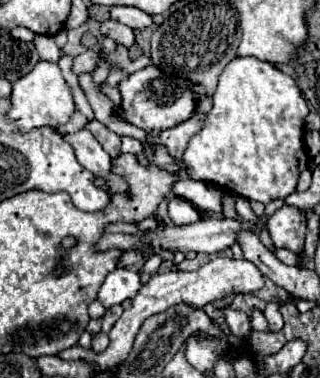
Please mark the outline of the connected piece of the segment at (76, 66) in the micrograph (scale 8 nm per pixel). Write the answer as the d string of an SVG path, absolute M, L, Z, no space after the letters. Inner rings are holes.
M87 50L87 52L79 54L79 56L75 56L75 60L73 60L73 72L93 72L99 64L101 64L99 52Z

